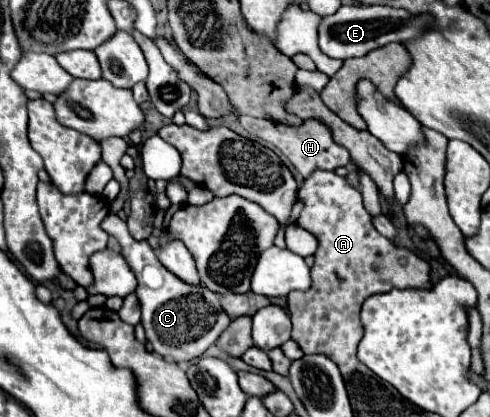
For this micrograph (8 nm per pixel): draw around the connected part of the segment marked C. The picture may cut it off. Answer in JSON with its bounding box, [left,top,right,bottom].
[102,214,230,362]

